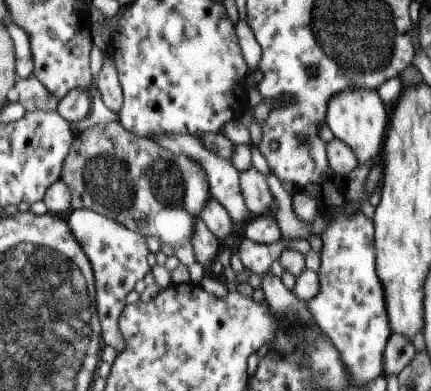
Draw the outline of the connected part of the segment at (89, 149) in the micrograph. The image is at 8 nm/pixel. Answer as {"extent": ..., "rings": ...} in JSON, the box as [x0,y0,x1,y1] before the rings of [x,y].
{"extent":[62,121,209,267],"rings":[[[118,121],[91,126],[75,134],[74,145],[64,166],[62,180],[72,194],[72,210],[95,210],[103,217],[111,218],[140,235],[155,237],[161,244],[169,246],[179,263],[188,267],[194,262],[191,236],[195,218],[209,200],[209,188],[205,172],[197,162],[183,155],[163,150],[150,138],[131,134]]]}

